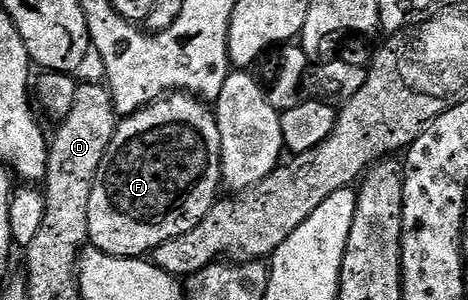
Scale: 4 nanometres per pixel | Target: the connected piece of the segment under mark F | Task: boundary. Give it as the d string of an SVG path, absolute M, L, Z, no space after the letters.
M173 92L158 98L142 110L122 117L115 136L107 144L103 164L95 176L89 205L89 242L97 250L116 258L139 258L152 255L159 244L183 232L191 232L218 201L221 180L221 141L216 113L200 98Z

